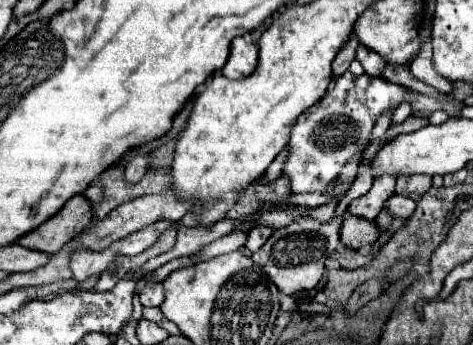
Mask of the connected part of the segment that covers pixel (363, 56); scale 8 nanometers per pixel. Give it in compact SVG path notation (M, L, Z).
M359 45L359 49L357 49L357 61L363 65L365 73L369 73L369 75L381 75L381 71L385 67L385 61L381 59L381 55L369 51L365 45Z

